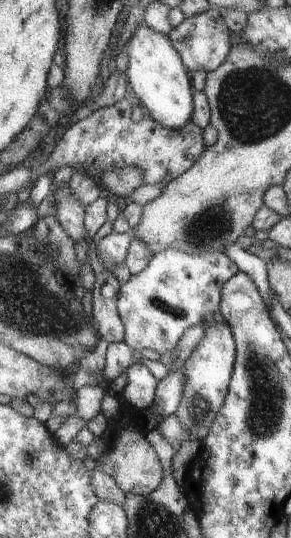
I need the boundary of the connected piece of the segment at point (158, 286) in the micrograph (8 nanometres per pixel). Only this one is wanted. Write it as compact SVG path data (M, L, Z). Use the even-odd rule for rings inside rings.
M166 248L154 254L142 272L130 276L130 280L120 286L118 316L124 324L124 342L132 350L150 348L158 354L168 352L188 326L200 324L206 312L218 310L222 286L238 272L236 262L222 252L186 254Z

